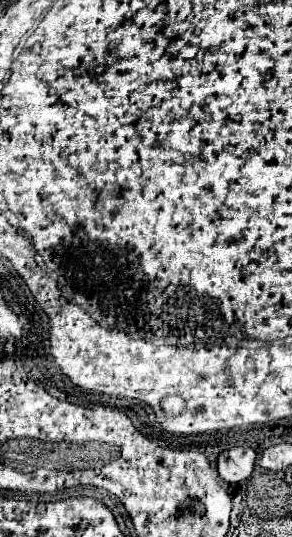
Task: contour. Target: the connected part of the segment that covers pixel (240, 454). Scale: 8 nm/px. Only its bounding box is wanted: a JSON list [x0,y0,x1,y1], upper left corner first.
[218,448,256,484]

